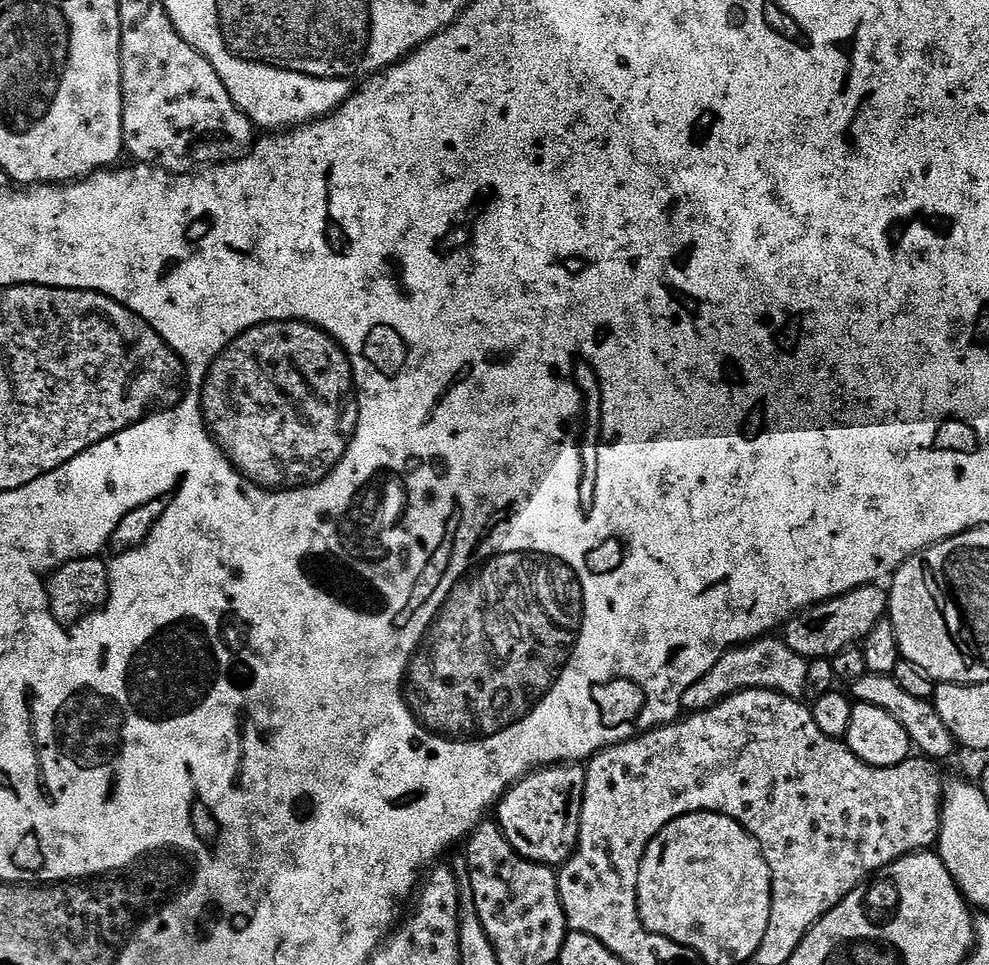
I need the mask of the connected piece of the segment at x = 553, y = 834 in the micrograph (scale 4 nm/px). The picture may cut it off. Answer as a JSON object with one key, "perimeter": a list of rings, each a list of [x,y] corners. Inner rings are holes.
{"perimeter":[[[573,762],[545,766],[512,785],[498,805],[498,823],[510,846],[536,864],[567,864],[580,841],[580,819],[587,781],[587,771]]]}

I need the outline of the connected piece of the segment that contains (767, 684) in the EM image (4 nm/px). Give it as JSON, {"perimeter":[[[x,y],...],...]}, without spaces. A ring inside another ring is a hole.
{"perimeter":[[[761,637],[749,644],[737,645],[722,656],[702,678],[682,694],[681,709],[687,713],[704,711],[734,693],[746,689],[766,689],[792,699],[801,699],[808,682],[809,661],[790,650],[781,639]],[[776,639],[776,640],[772,640]]]}

